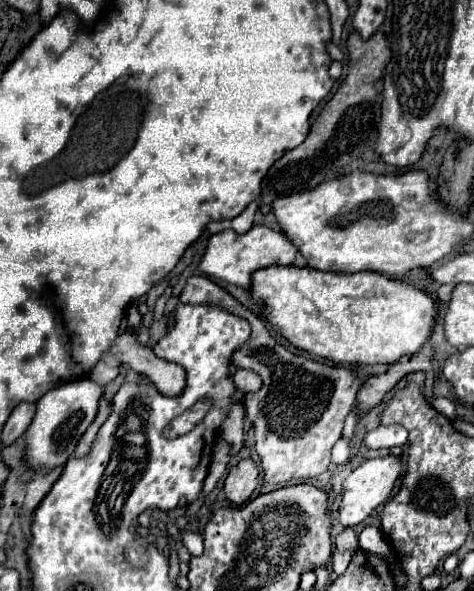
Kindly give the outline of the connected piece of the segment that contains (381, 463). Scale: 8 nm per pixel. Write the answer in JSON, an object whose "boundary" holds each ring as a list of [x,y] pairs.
{"boundary":[[[385,456],[385,458],[371,458],[363,462],[359,468],[351,472],[351,476],[343,484],[343,502],[339,508],[339,522],[343,526],[355,526],[363,522],[377,506],[385,504],[393,492],[393,486],[401,472],[401,458],[399,456]]]}

